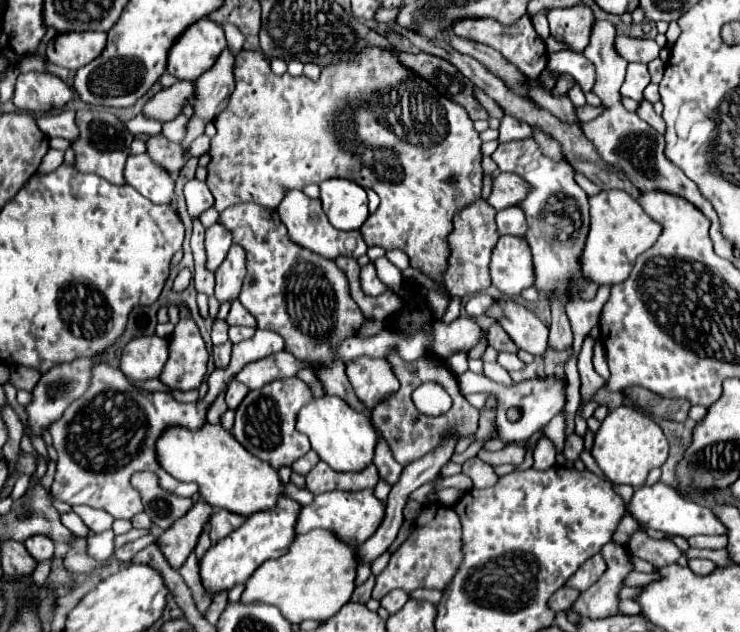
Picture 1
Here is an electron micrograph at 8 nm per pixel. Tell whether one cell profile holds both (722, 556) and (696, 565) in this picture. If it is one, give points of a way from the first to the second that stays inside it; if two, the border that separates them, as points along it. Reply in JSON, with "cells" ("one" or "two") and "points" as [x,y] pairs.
{"cells":"two","points":[[694,556],[697,559],[712,560],[714,563],[716,563],[717,568]]}

